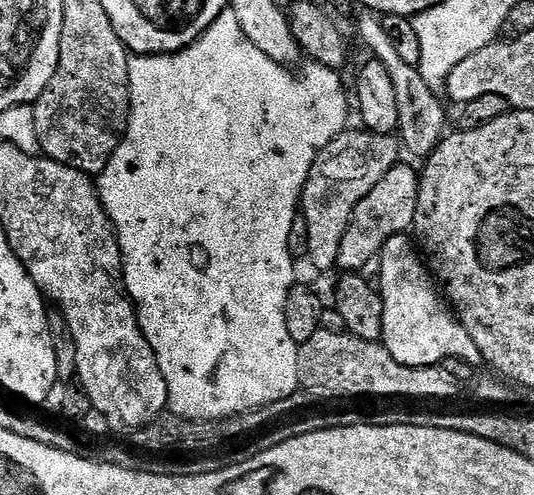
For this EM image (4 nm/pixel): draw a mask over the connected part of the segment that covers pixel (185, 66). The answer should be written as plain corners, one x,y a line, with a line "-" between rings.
233,18
212,22
209,30
184,50
168,56
131,55
128,62
130,125
116,154
112,154
108,166
97,177
96,187
120,242
126,293
138,311
142,333
156,354
160,374
164,374
170,399
168,408
175,417
183,416
189,422
226,422
232,416
280,402
299,391
300,345
288,334
286,321
288,294
296,283
296,261
288,252
288,234
292,231
293,219
300,215
302,191
316,158
338,135
347,131
350,112
352,116
352,100
342,89
342,80
338,77
341,75
319,64
311,63
309,67
303,76
293,76
287,65
274,64
264,50
256,50
256,46
248,42
244,30
240,30

